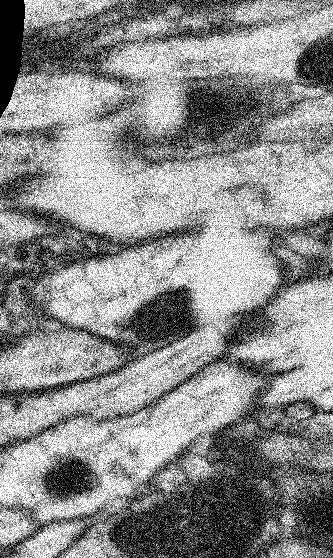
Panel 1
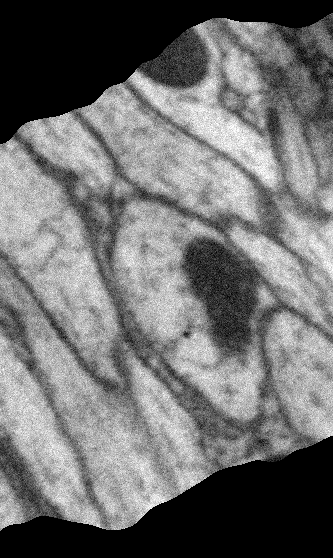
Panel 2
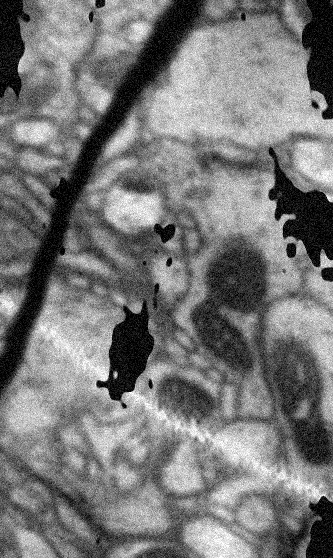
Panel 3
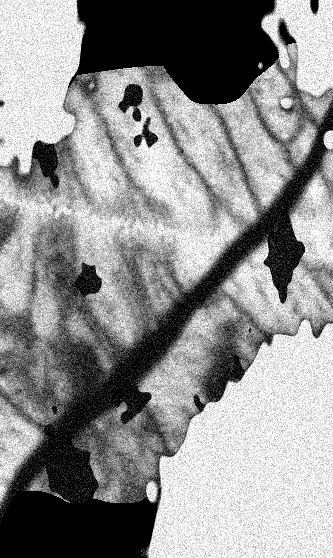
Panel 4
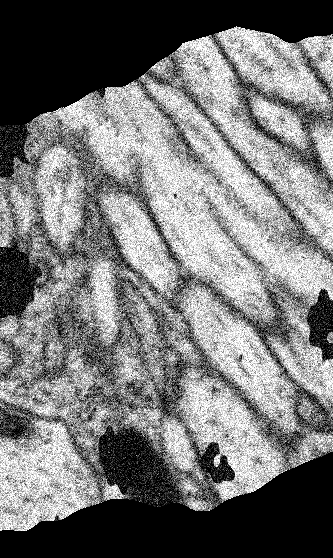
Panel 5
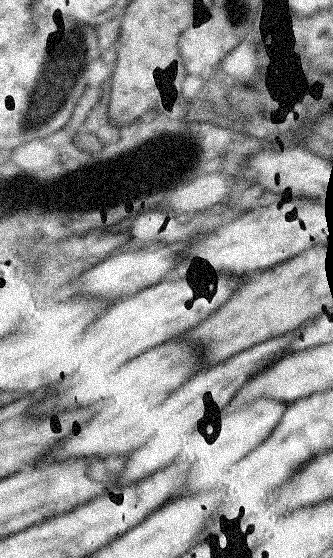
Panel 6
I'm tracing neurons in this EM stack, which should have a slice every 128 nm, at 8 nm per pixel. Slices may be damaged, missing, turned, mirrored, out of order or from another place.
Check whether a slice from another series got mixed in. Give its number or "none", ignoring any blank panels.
3

